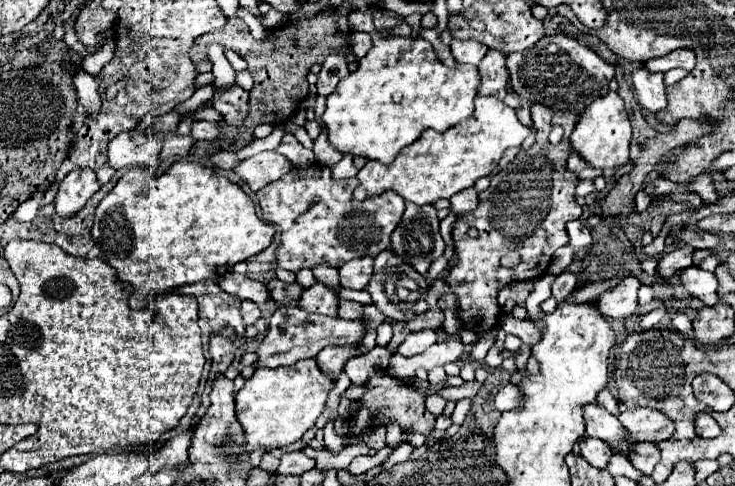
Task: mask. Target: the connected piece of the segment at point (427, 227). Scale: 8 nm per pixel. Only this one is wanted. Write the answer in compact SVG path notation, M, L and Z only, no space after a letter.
M405 203L407 209L403 213L403 219L401 219L401 225L393 231L393 237L391 237L391 249L403 257L415 271L419 271L421 275L425 275L429 271L429 265L433 259L441 257L443 255L443 249L445 249L445 243L439 235L439 219L437 219L437 211L433 205L415 205L415 203Z

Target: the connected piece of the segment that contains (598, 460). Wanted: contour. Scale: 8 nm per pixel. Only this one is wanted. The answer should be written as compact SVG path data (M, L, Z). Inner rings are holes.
M583 437L581 439L581 455L589 465L593 465L597 469L607 469L607 463L609 463L609 457L611 457L611 449L599 439Z

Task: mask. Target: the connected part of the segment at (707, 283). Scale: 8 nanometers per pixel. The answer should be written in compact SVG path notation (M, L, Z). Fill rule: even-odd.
M687 267L681 275L681 283L691 297L697 297L706 306L713 306L719 301L717 297L719 283L717 283L715 273L701 271L699 267Z

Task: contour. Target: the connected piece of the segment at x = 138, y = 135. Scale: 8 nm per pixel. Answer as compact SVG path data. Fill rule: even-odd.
M123 131L109 143L109 165L113 169L147 167L155 171L159 167L161 147L163 143L151 139L147 131Z

